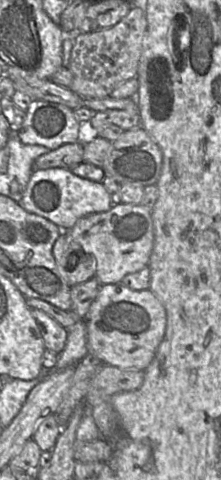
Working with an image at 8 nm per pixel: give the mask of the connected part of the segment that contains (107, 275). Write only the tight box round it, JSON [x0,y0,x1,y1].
[64,203,154,285]

